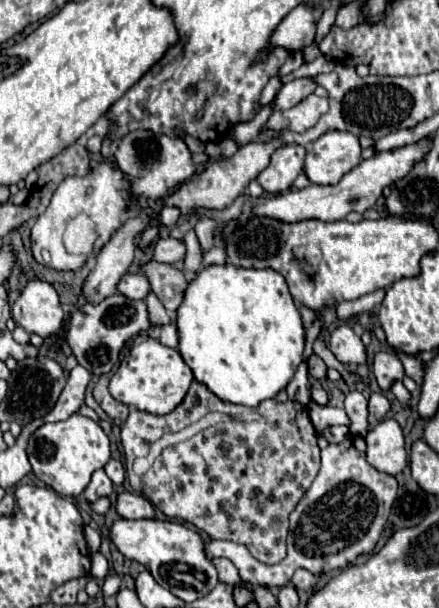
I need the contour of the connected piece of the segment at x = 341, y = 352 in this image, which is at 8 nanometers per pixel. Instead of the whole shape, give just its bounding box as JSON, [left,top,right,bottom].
[328,325,366,365]

